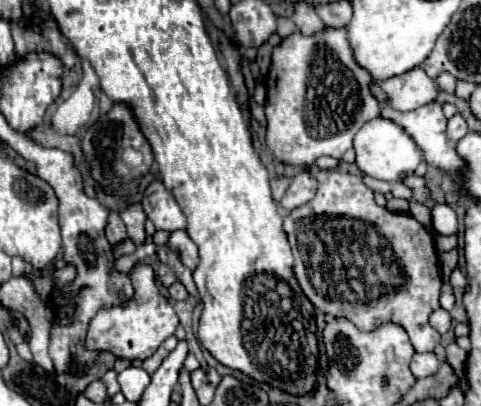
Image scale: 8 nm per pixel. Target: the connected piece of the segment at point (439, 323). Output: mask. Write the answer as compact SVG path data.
M437 309L437 311L433 311L433 315L429 317L429 323L431 323L431 327L433 327L435 331L439 331L439 333L443 335L443 333L447 333L449 327L451 327L451 315L449 315L445 309Z

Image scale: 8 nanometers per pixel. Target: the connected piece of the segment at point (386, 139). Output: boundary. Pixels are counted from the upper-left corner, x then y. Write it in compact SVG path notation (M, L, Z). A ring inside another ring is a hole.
M383 117L367 121L359 129L359 133L355 135L355 153L357 153L357 161L355 161L357 167L365 175L371 175L371 177L383 179L383 181L397 181L405 173L413 173L415 167L423 161L423 155L421 155L419 147L413 143L413 139L401 127L397 127L393 121L383 119Z

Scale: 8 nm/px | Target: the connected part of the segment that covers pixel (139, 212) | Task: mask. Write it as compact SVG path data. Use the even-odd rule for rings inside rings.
M139 203L127 205L125 209L121 209L119 217L123 219L123 223L127 227L127 235L137 245L141 245L145 241L145 211L143 211L143 207Z

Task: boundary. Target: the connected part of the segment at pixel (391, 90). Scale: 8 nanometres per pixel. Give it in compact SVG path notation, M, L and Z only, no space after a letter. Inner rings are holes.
M415 67L403 75L373 83L371 91L375 97L385 99L393 109L411 111L421 105L433 103L441 89L433 79L429 79L429 75L425 75L421 67Z

